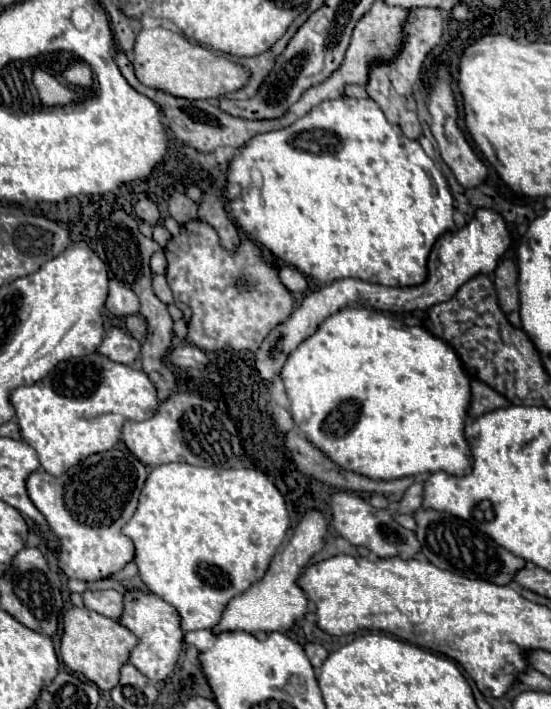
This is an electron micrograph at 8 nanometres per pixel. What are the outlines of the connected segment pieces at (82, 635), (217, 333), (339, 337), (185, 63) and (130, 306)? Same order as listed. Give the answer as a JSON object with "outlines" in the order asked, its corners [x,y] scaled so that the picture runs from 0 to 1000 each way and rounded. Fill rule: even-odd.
{"outlines":[[[[132,855],[114,869],[114,897],[111,897],[114,937],[132,948],[151,951],[158,959],[172,962],[180,973],[201,973],[216,962],[216,942],[234,931],[234,920],[245,908],[249,903],[241,891],[234,891],[212,874],[176,866],[162,858]]],[[[350,310],[336,313],[328,319],[328,330],[321,336],[310,336],[299,347],[303,361],[303,401],[314,409],[314,420],[325,426],[336,426],[347,432],[350,446],[339,457],[339,482],[361,488],[365,494],[401,494],[408,488],[423,494],[456,494],[463,496],[481,474],[510,454],[525,449],[532,440],[532,420],[528,412],[510,401],[503,384],[495,375],[481,372],[474,367],[474,353],[456,341],[445,339],[434,347],[434,355],[416,358],[401,350],[397,333],[390,333],[387,322],[376,322],[376,316]]],[[[662,432],[623,434],[601,443],[568,474],[554,477],[521,502],[510,536],[543,609],[633,666],[673,677],[721,677],[775,666],[811,666],[822,671],[855,666],[855,638],[840,615],[848,570],[855,564],[851,533],[840,525],[840,513],[833,513],[833,502],[764,460],[735,460]],[[630,567],[652,570],[648,590],[633,601],[619,578]]],[[[296,37],[270,39],[270,42],[260,39],[245,54],[241,71],[245,71],[241,93],[252,116],[321,138],[339,138],[339,141],[390,138],[390,135],[434,127],[452,110],[448,96],[423,90],[412,82],[401,82],[383,71],[361,62],[350,62],[328,48],[310,45]]],[[[201,395],[198,420],[194,420],[191,432],[209,446],[238,446],[238,443],[252,440],[252,420],[245,417],[245,412],[227,406],[223,401]]]]}

